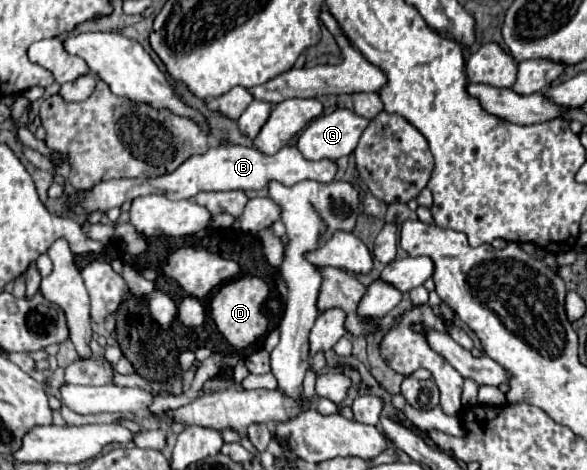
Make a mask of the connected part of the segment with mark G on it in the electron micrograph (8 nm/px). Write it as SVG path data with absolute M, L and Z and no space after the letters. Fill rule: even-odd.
M335 109L329 115L321 115L311 121L299 135L297 149L305 159L339 159L353 153L357 141L363 133L363 127L369 125L369 119L357 115L351 109Z

